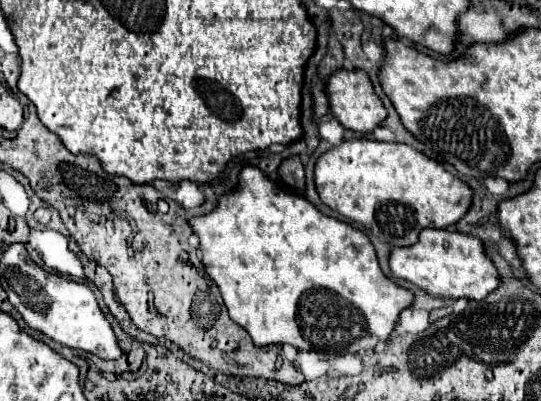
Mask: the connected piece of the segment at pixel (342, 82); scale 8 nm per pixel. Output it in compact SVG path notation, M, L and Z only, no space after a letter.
M339 70L327 78L327 96L331 104L331 112L335 118L349 130L355 132L373 132L387 118L387 110L379 96L373 90L369 76L363 70Z

